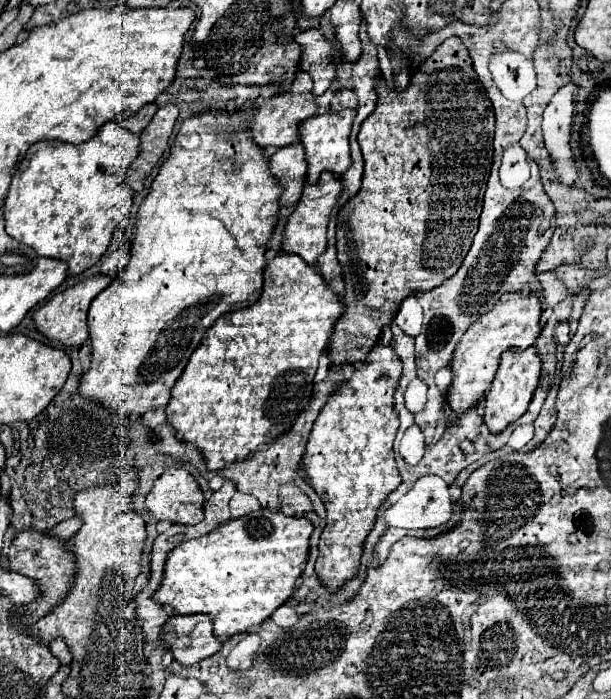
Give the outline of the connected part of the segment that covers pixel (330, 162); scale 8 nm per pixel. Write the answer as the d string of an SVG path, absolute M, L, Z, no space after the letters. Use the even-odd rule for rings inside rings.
M343 110L343 112L331 112L331 114L317 114L299 124L299 136L305 148L305 160L309 164L309 170L307 170L309 184L317 182L317 176L323 170L329 170L335 176L341 176L351 166L349 134L351 134L353 118L355 118L355 110Z

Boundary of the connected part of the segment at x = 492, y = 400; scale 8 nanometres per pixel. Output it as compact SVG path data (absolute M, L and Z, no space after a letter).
M531 346L523 352L503 352L501 354L501 362L499 362L499 370L493 378L491 390L485 396L485 424L489 426L489 430L493 432L501 432L505 426L509 426L511 422L515 422L521 414L525 414L533 392L539 384L539 376L541 376L541 358L537 354L537 348Z

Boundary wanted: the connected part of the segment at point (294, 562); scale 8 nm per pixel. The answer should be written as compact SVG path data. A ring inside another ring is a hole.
M269 508L233 518L217 526L213 532L195 540L187 540L169 552L163 580L153 594L153 600L163 606L171 606L177 614L209 614L213 620L213 634L221 642L231 638L233 634L247 632L251 626L261 624L265 618L269 618L291 596L297 578L301 576L301 564L307 560L311 532L313 524L307 518L285 516L283 512L275 512Z

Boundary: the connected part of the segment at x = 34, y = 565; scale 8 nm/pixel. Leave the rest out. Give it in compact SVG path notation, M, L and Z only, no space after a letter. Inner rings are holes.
M17 534L11 548L9 548L9 564L13 572L19 572L23 576L29 576L33 580L39 582L39 586L43 588L43 600L33 602L33 606L29 606L33 618L41 616L49 606L55 606L67 592L69 592L69 584L73 580L75 574L75 564L73 564L73 556L65 550L65 542L57 540L57 538L49 538L47 534Z

